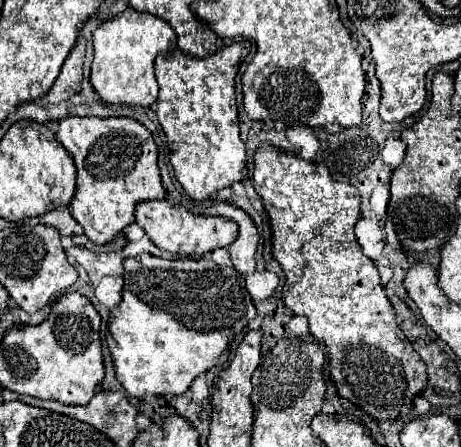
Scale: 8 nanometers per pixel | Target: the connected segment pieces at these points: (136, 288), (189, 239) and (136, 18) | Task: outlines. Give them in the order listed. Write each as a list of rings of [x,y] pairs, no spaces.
[[[139,254],[123,262],[123,292],[121,302],[111,310],[109,352],[115,366],[115,376],[129,396],[143,398],[145,394],[185,394],[191,382],[213,366],[221,366],[229,358],[231,340],[255,316],[255,304],[245,290],[245,278],[233,266],[217,266],[207,258],[157,258]]]
[[[147,200],[137,204],[135,220],[155,246],[175,256],[203,256],[215,248],[227,248],[237,238],[237,224],[233,220],[221,216],[199,216],[183,206],[167,204],[165,200]]]
[[[125,8],[111,20],[103,22],[93,32],[93,64],[89,82],[93,90],[107,104],[127,104],[127,106],[153,106],[157,100],[159,84],[155,80],[153,60],[159,52],[169,52],[177,48],[177,38],[173,28],[149,12],[137,12]]]

